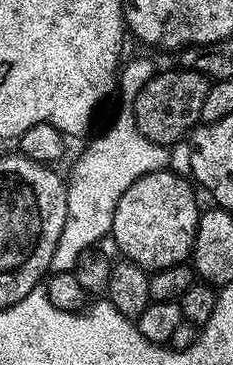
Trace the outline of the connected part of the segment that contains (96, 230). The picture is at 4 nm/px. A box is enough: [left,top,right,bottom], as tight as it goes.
[51,57,169,272]

